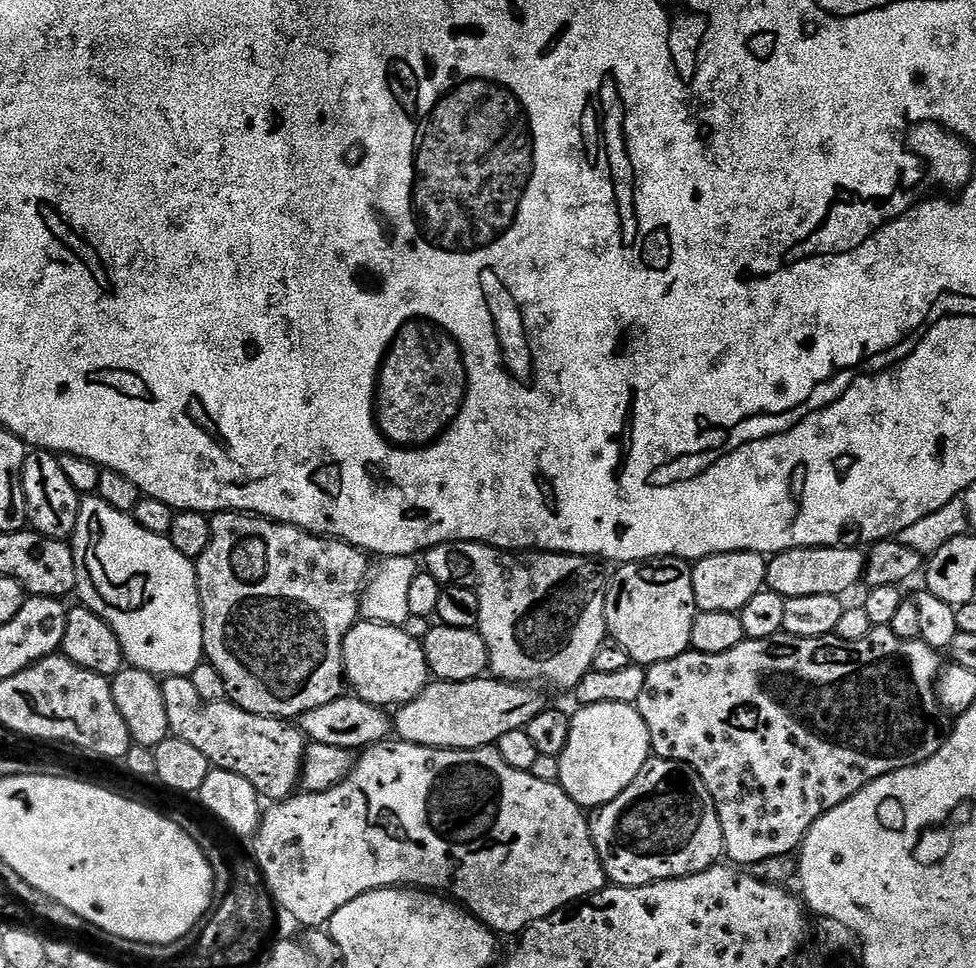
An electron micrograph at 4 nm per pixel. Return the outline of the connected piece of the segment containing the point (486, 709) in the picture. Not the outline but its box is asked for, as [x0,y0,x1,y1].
[394,678,546,748]

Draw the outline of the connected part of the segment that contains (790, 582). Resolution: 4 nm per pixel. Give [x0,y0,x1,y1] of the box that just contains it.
[766,545,866,599]

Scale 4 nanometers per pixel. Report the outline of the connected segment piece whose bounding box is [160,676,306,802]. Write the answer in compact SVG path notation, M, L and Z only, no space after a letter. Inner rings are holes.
M165 676L160 689L162 702L166 702L169 733L206 754L212 768L242 774L268 802L286 800L297 791L306 737L295 723L279 716L250 714L229 699L206 702L194 690L191 676Z

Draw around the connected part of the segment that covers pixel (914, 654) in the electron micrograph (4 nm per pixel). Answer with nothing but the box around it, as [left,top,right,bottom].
[634,627,946,866]

